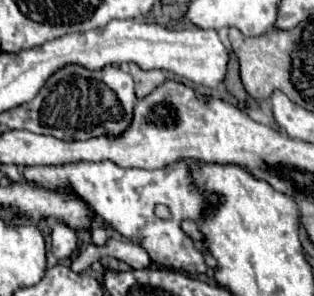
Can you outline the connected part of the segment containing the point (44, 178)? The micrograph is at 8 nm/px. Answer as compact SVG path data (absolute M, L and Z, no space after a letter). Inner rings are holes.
M182 160L170 163L162 169L122 169L114 163L76 163L66 167L24 167L22 177L38 187L50 191L72 191L80 197L88 209L102 219L116 235L140 243L154 263L174 267L182 273L204 273L206 263L202 253L194 247L192 239L184 235L180 223L184 219L200 221L202 211L208 203L214 203L214 195L200 195L192 185L188 162ZM164 203L172 217L170 221L162 221L154 215L154 207Z

